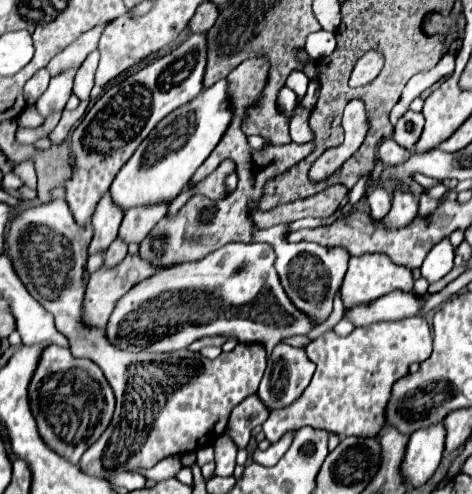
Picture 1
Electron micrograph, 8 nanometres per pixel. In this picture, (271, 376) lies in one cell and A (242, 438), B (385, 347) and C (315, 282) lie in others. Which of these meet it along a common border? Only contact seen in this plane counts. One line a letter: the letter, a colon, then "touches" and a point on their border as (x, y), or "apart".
A: touches (262, 403)
B: touches (305, 388)
C: apart

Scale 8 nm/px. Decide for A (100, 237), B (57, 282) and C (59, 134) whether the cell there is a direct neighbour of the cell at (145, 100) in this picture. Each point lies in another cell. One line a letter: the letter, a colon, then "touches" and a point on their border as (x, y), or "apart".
A: touches (96, 205)
B: touches (73, 215)
C: touches (76, 124)

